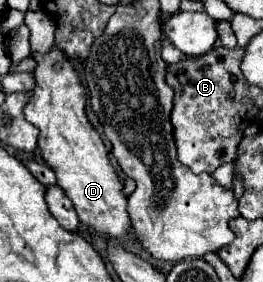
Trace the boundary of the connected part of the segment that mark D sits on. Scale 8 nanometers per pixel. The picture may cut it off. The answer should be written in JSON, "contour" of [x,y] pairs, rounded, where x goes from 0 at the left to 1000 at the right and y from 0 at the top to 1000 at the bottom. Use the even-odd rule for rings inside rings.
{"contour":[[[221,170],[167,199],[122,199],[144,220],[137,248],[122,255],[137,277],[137,312],[122,319],[122,348],[91,404],[99,426],[152,461],[144,518],[160,532],[160,560],[213,610],[213,645],[274,709],[304,787],[365,830],[471,851],[479,830],[494,830],[494,773],[479,752],[487,702],[464,688],[464,638],[418,582],[411,532],[388,511],[380,475],[327,418],[327,319],[304,298],[289,248],[266,220],[251,220]],[[205,220],[228,220],[236,248],[205,248]]]}

